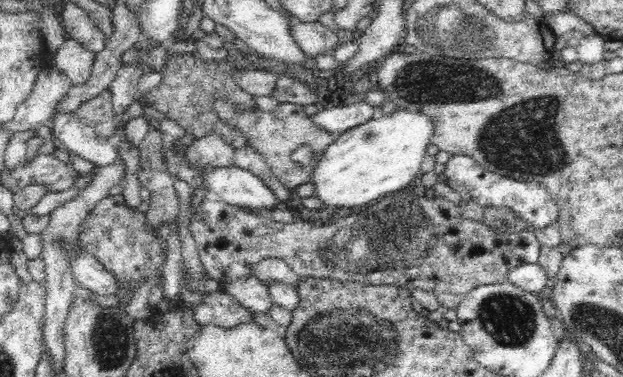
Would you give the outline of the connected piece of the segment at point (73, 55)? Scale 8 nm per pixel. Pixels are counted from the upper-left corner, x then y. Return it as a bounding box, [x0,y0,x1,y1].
[52,38,95,85]

